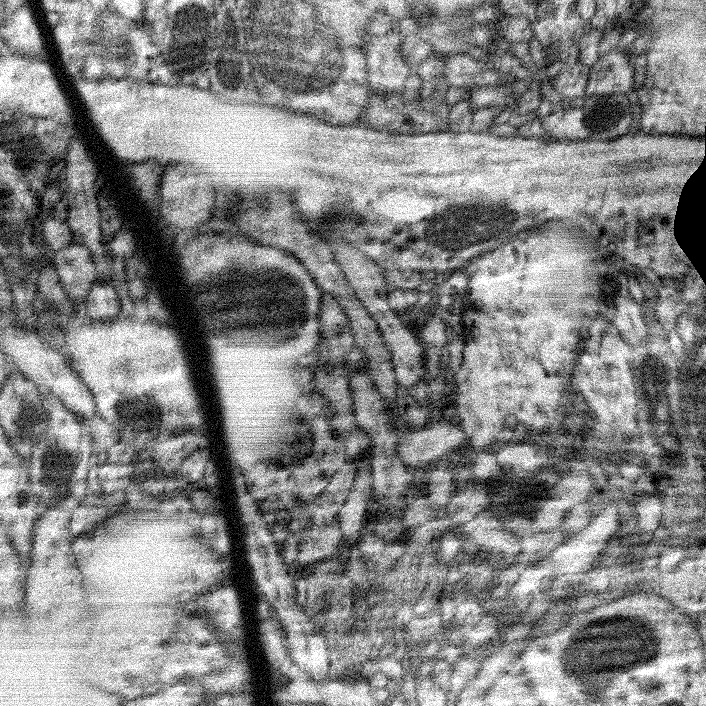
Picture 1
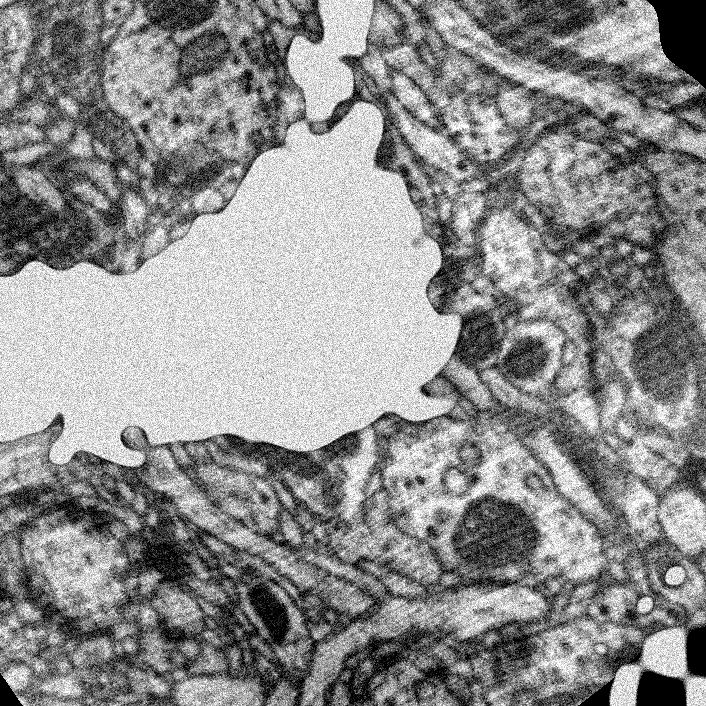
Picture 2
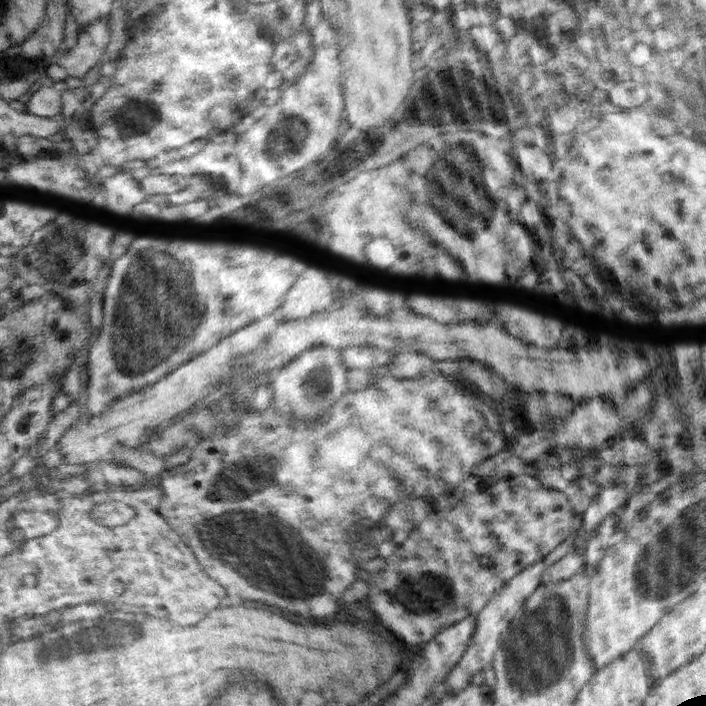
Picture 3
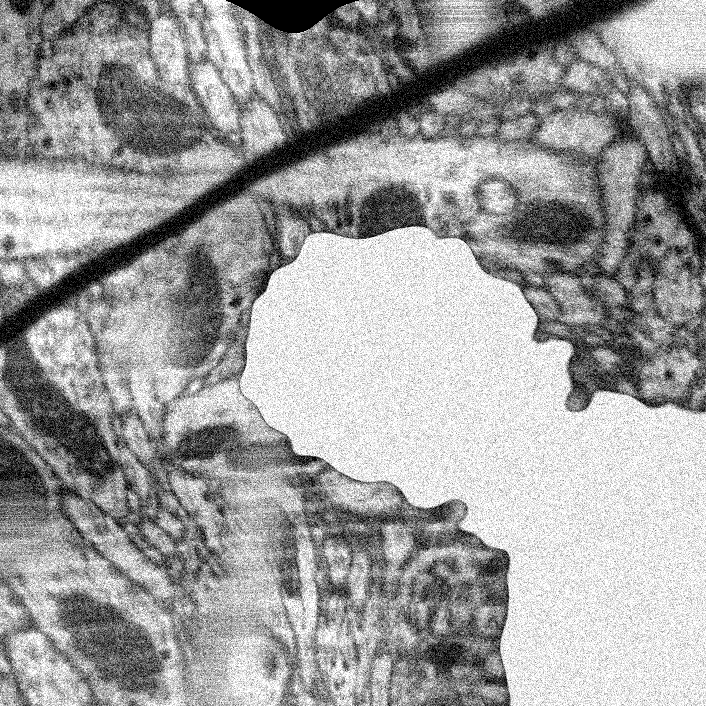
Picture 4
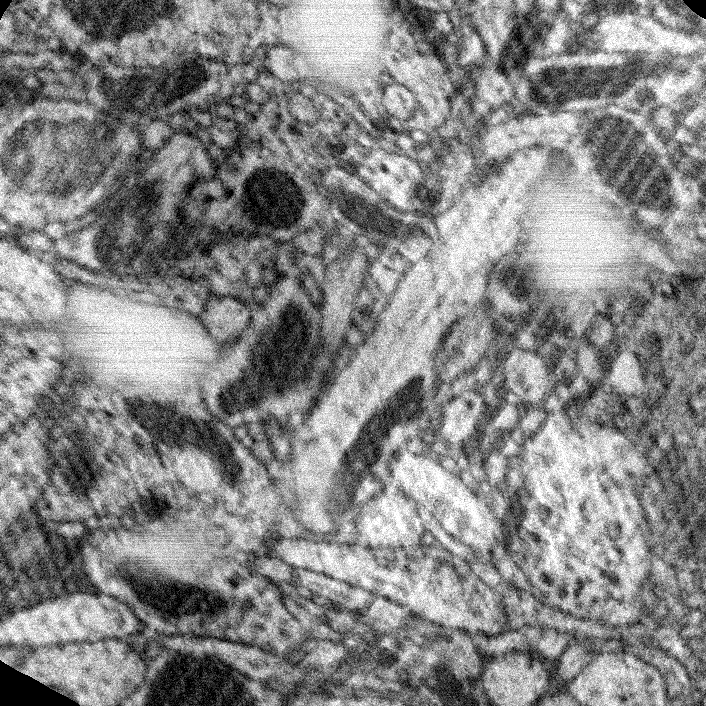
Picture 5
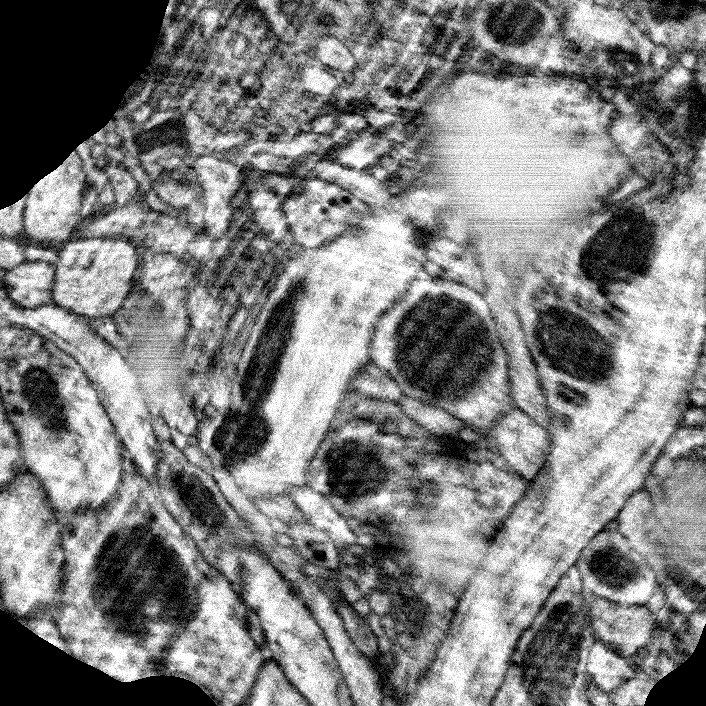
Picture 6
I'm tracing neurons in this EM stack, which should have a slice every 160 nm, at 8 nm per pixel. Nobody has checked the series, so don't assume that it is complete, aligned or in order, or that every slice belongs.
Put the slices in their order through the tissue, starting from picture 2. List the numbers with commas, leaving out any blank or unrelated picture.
2, 3, 5, 4, 6, 1

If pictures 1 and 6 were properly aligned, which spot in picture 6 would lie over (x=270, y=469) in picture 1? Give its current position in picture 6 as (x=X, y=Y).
(x=323, y=215)

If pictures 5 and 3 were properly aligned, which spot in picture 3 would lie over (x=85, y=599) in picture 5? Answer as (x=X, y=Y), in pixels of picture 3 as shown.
(x=397, y=665)

